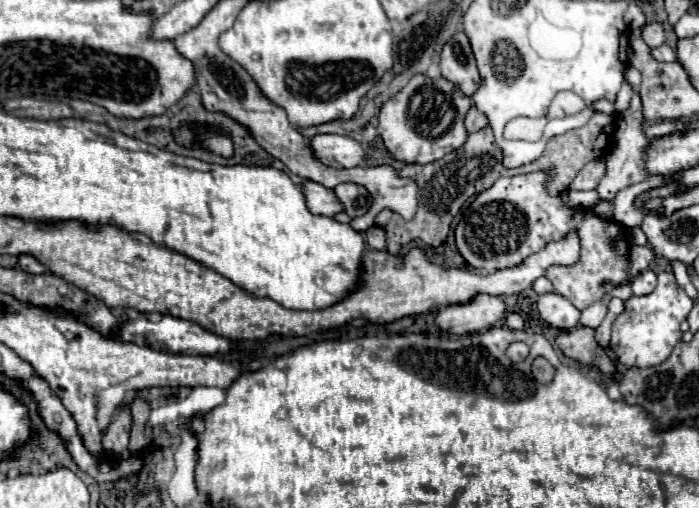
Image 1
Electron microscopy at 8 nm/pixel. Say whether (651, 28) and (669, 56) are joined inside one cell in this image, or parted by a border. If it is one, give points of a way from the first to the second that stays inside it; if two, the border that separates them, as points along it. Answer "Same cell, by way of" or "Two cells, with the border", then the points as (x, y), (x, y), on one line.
Two cells, with the border (651, 49), (660, 47), (667, 41)

